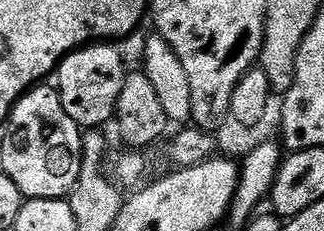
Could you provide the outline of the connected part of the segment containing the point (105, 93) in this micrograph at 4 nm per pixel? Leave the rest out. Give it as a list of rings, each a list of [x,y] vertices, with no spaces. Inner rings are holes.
[[[90,43],[80,49],[68,53],[62,64],[55,70],[55,88],[61,102],[63,111],[75,119],[82,130],[88,131],[114,120],[119,103],[119,91],[123,91],[123,83],[127,76],[125,61],[113,43]]]

